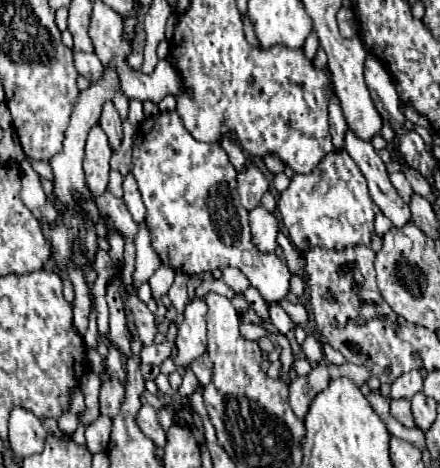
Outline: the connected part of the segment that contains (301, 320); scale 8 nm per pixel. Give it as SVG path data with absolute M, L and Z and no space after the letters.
M280 301L280 305L286 309L286 313L292 317L294 325L306 325L308 323L308 311L304 305L292 305L290 301Z

